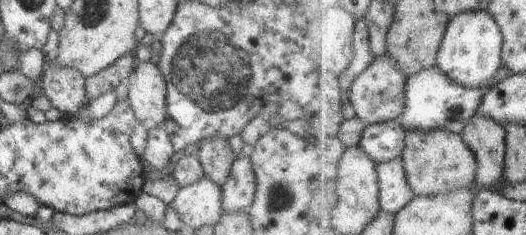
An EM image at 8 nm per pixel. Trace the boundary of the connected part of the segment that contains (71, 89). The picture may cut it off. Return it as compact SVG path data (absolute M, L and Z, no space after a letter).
M45 63L40 82L42 94L49 98L52 107L58 109L64 118L77 117L89 103L84 82L73 69L59 68L54 63Z

